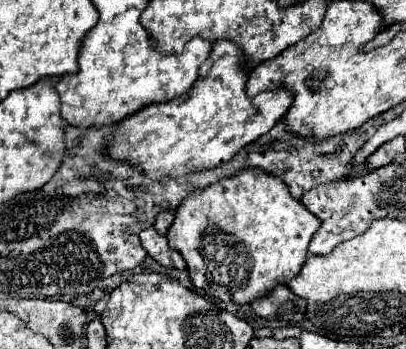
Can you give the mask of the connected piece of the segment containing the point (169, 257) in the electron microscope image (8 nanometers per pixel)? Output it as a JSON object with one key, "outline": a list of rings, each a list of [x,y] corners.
{"outline":[[[148,227],[148,229],[144,229],[140,233],[140,243],[146,249],[147,254],[153,259],[156,259],[158,263],[162,263],[166,267],[174,265],[178,269],[184,269],[186,267],[182,255],[176,249],[170,249],[168,239],[164,235],[160,235],[154,227]]]}

